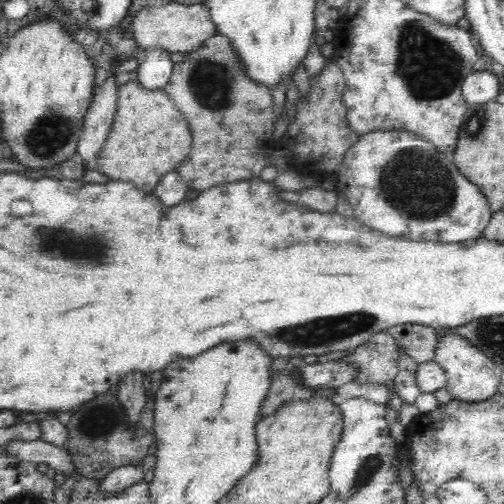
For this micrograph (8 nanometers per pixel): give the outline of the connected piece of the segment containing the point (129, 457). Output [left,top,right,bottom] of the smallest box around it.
[65,394,155,479]

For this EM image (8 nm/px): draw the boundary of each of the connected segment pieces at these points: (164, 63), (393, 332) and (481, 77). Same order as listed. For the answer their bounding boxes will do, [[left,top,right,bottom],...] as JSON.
[[136,44,175,90],[381,325,439,364],[462,70,500,105]]

